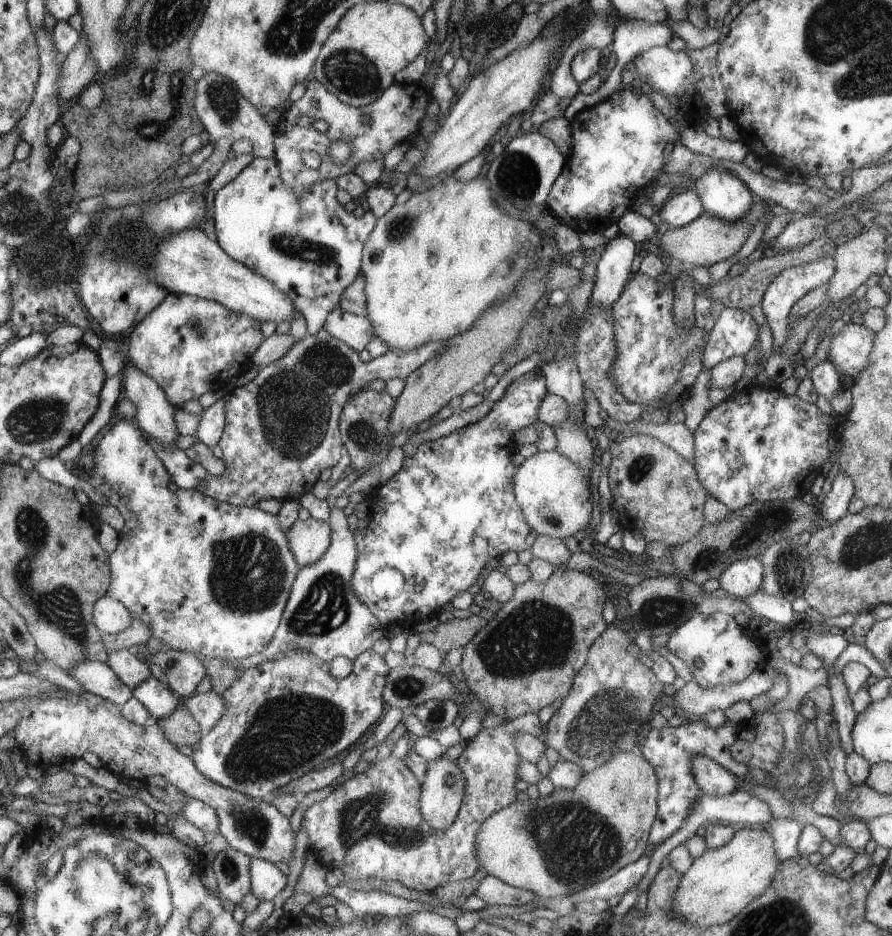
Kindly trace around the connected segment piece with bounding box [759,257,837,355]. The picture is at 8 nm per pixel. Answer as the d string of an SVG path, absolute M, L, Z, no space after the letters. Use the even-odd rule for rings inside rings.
M822 257L816 260L816 262L787 268L774 279L774 282L770 283L770 286L763 294L759 312L761 312L760 316L763 317L768 326L770 326L770 330L773 334L772 355L777 355L788 340L790 308L813 288L819 287L822 283L828 283L835 274L836 263L832 257Z

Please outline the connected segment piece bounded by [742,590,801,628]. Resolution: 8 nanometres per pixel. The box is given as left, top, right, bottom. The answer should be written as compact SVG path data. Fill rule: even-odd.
M760 590L756 595L742 599L752 609L753 616L760 616L772 622L792 628L801 616L792 609L792 603L784 597L772 596Z

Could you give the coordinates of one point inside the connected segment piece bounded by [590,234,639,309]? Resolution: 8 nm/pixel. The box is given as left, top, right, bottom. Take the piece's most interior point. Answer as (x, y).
(614, 269)

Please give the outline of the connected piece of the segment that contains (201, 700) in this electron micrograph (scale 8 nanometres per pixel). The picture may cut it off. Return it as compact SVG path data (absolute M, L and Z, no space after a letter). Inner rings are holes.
M215 690L206 693L194 693L182 700L186 710L201 726L201 732L205 735L214 728L225 713L225 698Z

